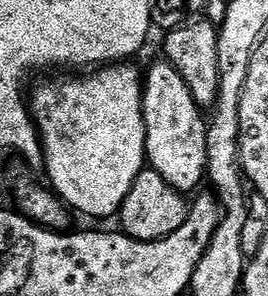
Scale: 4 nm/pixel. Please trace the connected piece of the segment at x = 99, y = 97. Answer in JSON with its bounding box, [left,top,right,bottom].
[29,63,147,218]

